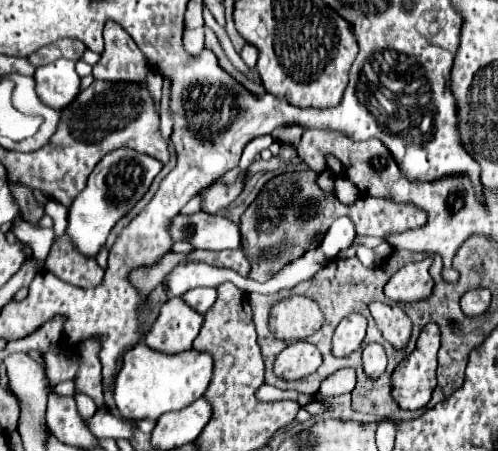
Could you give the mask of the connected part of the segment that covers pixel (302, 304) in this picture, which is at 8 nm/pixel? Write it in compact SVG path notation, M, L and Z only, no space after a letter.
M290 297L272 307L270 327L278 339L298 341L316 333L324 323L322 311L308 297Z

